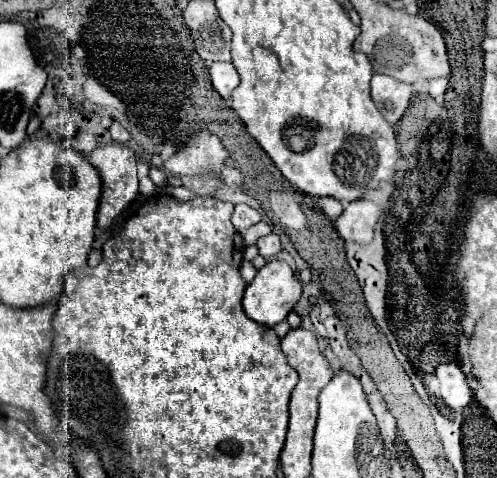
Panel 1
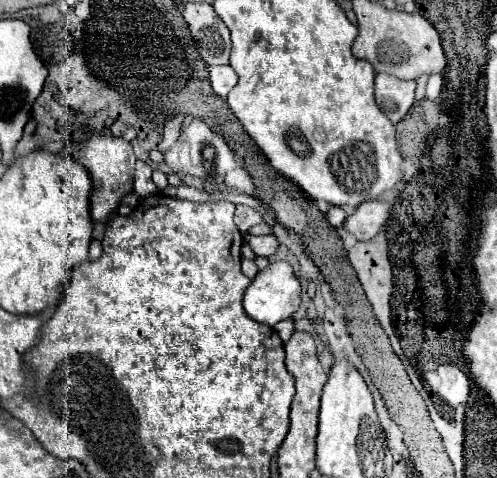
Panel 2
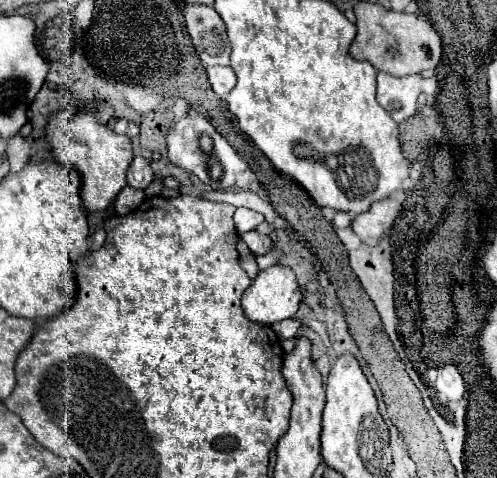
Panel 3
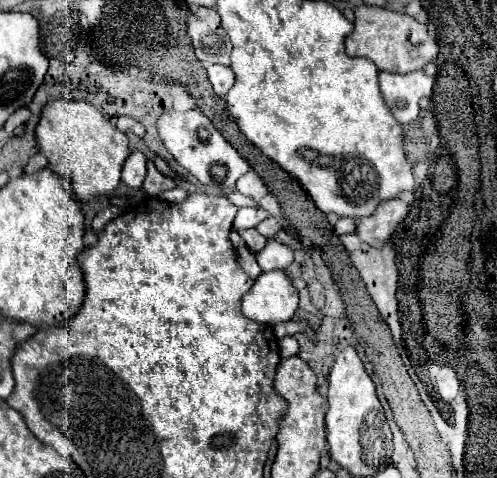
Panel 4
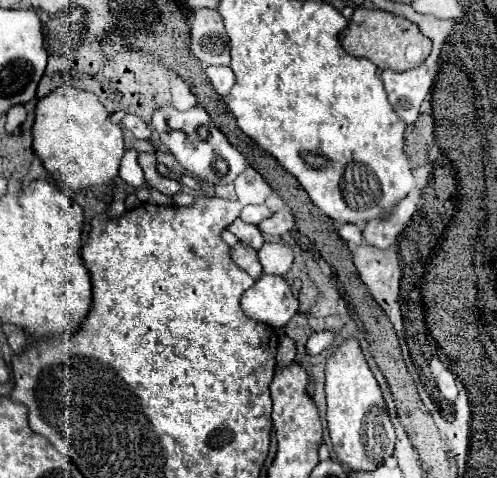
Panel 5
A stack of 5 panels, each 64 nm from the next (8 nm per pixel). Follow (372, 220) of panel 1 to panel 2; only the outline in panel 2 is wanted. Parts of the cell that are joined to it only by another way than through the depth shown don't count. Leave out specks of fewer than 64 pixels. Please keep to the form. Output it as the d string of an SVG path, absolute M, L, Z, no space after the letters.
M382 200L364 202L356 208L356 212L352 216L348 216L348 220L344 222L344 228L350 234L354 234L358 240L368 242L388 222L390 210L392 210L390 202L382 202Z

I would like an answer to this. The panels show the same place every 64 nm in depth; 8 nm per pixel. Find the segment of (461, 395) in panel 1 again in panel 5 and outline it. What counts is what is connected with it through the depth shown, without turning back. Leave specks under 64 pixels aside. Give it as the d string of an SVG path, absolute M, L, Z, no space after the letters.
M446 367L446 370L438 376L438 388L440 388L440 392L446 396L447 400L453 400L456 398L458 389L456 386L454 374L448 370Z

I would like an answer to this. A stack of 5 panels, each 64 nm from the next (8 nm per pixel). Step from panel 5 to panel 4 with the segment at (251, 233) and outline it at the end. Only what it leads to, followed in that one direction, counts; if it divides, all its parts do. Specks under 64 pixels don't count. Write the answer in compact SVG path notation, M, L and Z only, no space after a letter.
M246 228L240 236L244 238L244 242L248 244L248 248L250 248L252 252L260 252L260 250L266 246L266 242L268 242L268 240L266 240L262 234L258 234L254 228Z

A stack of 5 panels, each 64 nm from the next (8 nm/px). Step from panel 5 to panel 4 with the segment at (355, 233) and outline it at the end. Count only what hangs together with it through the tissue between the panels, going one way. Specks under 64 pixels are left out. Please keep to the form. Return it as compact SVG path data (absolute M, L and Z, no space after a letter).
M340 218L336 222L336 226L334 226L334 232L338 236L342 236L342 234L354 234L356 232L356 220L354 218Z

